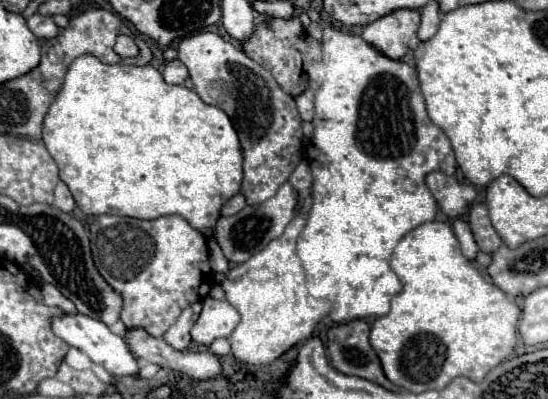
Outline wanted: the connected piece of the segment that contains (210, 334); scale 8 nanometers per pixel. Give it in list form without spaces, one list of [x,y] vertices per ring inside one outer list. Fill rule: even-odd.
[[[206,296],[202,300],[202,312],[190,330],[192,342],[210,346],[216,338],[230,338],[232,330],[238,326],[240,314],[226,300],[214,300]]]

